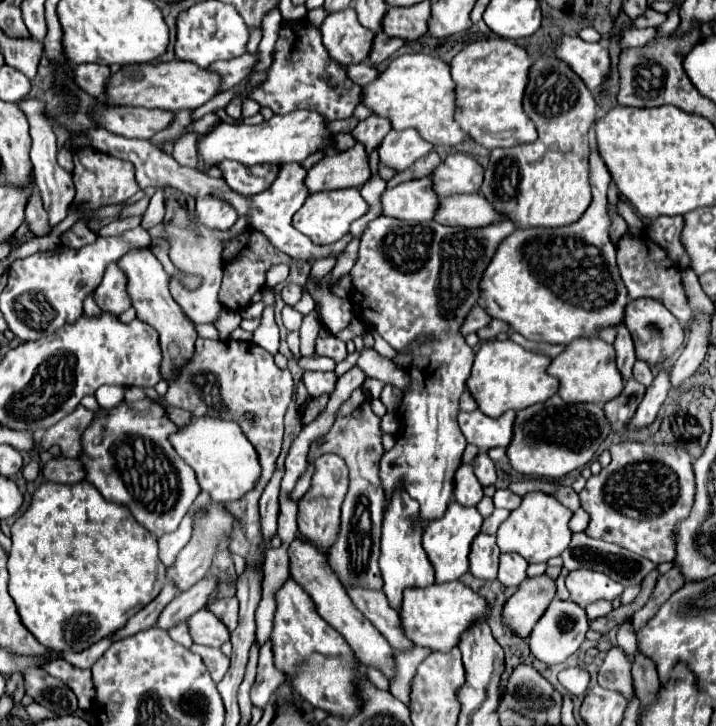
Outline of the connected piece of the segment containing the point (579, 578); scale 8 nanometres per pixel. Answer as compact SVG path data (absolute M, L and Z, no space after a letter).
M590 569L570 571L570 575L566 577L566 587L570 591L570 601L578 603L580 607L596 603L600 599L614 601L624 591L624 587L612 581L608 575Z

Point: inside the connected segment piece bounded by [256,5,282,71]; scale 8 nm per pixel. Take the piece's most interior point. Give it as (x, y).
(271, 23)

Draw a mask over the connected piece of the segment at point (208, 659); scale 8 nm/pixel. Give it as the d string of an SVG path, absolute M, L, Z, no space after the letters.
M192 645L190 649L202 657L214 683L218 683L226 675L226 671L230 667L230 659L220 649L212 649L212 647L204 647L204 645Z

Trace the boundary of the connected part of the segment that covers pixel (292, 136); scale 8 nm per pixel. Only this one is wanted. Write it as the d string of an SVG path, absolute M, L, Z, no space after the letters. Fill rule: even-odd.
M292 111L290 115L274 115L270 121L264 121L260 125L228 125L220 123L214 131L210 131L198 145L198 159L200 159L200 171L206 171L208 167L220 163L222 159L234 159L242 165L256 165L256 163L302 163L312 153L326 153L334 151L336 141L328 129L326 119L318 115L316 111Z

